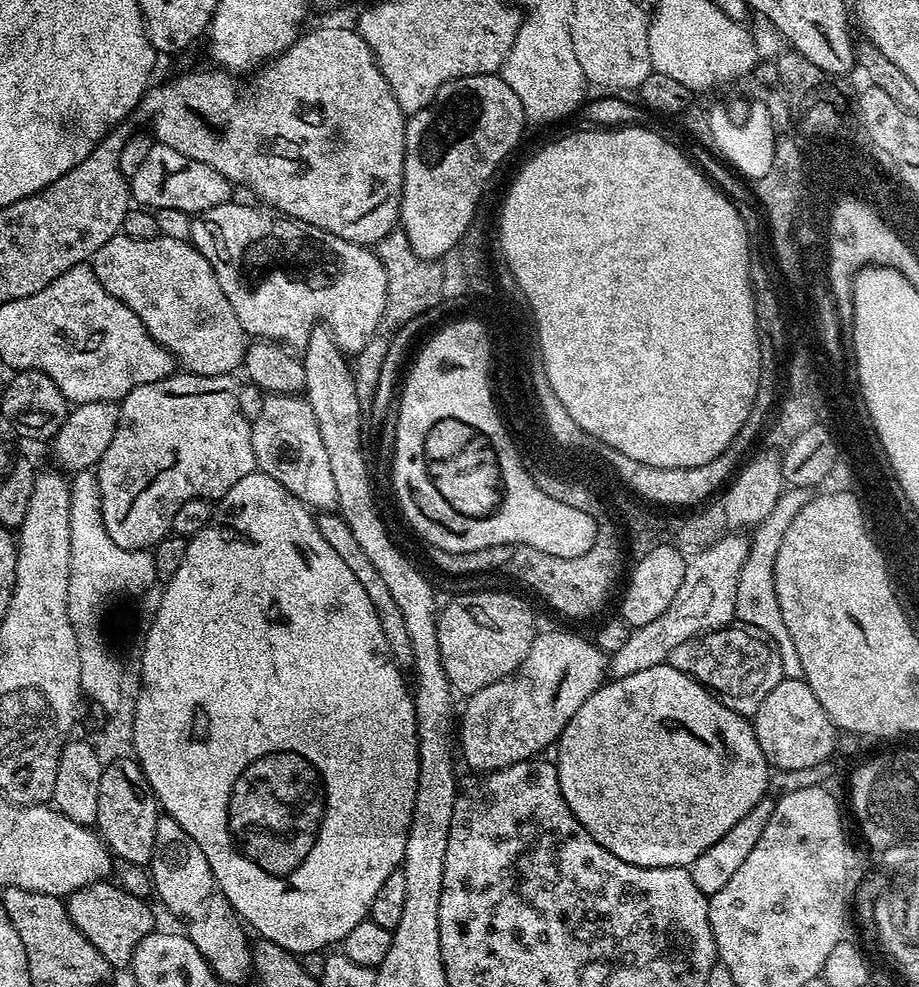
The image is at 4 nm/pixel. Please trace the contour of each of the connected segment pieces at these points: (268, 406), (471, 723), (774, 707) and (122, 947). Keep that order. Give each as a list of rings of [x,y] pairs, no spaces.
[[[268,394],[264,397],[262,414],[251,421],[256,467],[277,480],[290,494],[294,494],[309,509],[331,512],[338,505],[338,490],[330,470],[330,457],[318,434],[318,422],[307,399],[299,395]]]
[[[541,631],[530,654],[511,674],[463,701],[464,713],[458,716],[459,755],[464,755],[476,774],[539,757],[543,748],[551,749],[559,741],[582,702],[605,683],[608,661],[591,639],[583,640],[572,632]]]
[[[802,678],[780,680],[778,686],[766,694],[762,706],[758,706],[750,723],[756,731],[758,746],[762,746],[762,754],[776,770],[797,770],[823,765],[827,756],[837,751],[838,729],[822,710],[818,698],[814,698],[814,690],[810,690]]]
[[[101,882],[99,884],[87,884],[79,888],[77,892],[71,892],[66,897],[68,913],[82,930],[82,934],[92,945],[106,958],[106,962],[113,969],[127,969],[132,963],[132,951],[157,927],[156,920],[152,917],[152,908],[147,904],[147,899],[133,895],[119,883]]]

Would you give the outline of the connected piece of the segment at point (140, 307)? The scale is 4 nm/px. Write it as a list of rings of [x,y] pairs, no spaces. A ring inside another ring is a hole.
[[[117,234],[114,238],[110,238],[110,242],[106,242],[106,246],[102,246],[94,253],[90,263],[92,272],[98,278],[98,282],[102,282],[104,289],[114,298],[118,298],[118,302],[122,302],[130,310],[134,310],[134,314],[138,314],[142,326],[156,340],[156,343],[161,344],[172,355],[173,359],[183,365],[187,371],[193,372],[195,376],[226,376],[235,373],[235,368],[239,369],[243,365],[246,333],[238,322],[238,314],[234,314],[234,306],[230,306],[230,298],[226,298],[226,294],[222,294],[222,286],[218,286],[214,266],[210,266],[210,262],[206,262],[203,254],[188,240],[175,241],[174,238],[161,235],[156,236],[153,240],[135,240],[129,236]]]

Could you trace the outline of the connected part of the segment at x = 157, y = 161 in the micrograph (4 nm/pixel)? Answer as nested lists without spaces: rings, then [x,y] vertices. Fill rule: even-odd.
[[[157,143],[149,147],[142,166],[138,166],[138,170],[130,177],[130,184],[137,205],[148,210],[172,207],[189,214],[199,214],[229,203],[234,191],[233,185],[222,174],[218,174],[218,170],[202,162],[194,162],[194,158],[186,158],[186,154],[170,150],[170,146]]]

